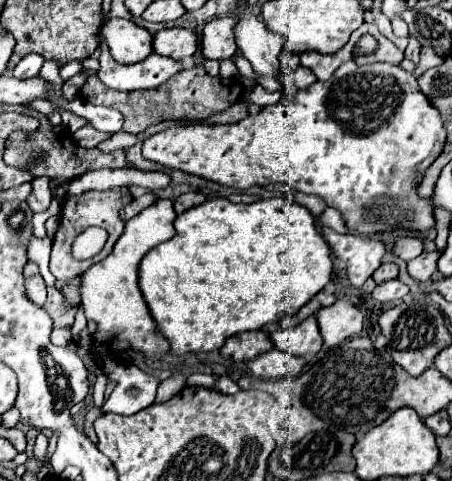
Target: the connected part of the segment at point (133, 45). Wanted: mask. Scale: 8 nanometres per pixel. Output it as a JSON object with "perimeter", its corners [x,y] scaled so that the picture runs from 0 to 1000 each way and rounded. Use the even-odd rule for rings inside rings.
{"perimeter":[[[241,40],[223,73],[259,131],[308,131],[338,110],[338,73],[285,40]]]}

